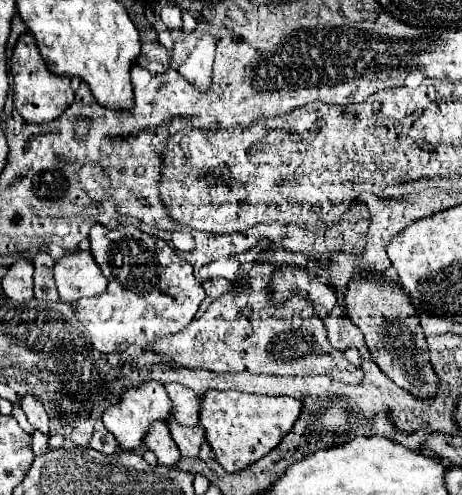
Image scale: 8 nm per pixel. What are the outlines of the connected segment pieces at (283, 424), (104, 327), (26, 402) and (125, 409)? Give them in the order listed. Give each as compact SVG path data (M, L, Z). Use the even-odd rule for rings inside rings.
M206 391L200 401L200 425L206 429L216 461L228 471L240 471L270 453L292 429L302 403L292 397L250 395L240 391Z
M98 223L90 229L90 251L102 269L102 275L108 279L108 289L96 297L76 301L74 311L76 319L88 329L92 345L102 353L122 353L130 345L146 349L156 339L186 329L204 301L204 289L194 275L194 267L190 263L182 263L176 251L164 239L148 235L138 227L120 225L116 229L108 229Z
M36 395L22 397L22 409L24 409L28 421L34 425L34 429L48 433L48 413Z
M146 381L140 387L132 387L128 391L122 391L120 401L114 403L112 407L108 407L108 411L104 411L102 421L104 421L106 429L110 433L114 433L114 437L120 443L120 447L124 451L132 451L132 449L136 449L142 443L142 437L148 431L152 421L166 419L170 407L172 407L172 403L170 403L170 397L168 397L164 385L156 383L156 381Z

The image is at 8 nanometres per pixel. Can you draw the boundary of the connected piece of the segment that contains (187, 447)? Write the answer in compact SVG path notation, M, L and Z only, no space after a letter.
M168 419L168 427L170 427L170 435L176 441L180 453L184 457L196 457L204 439L204 429L200 425L196 427L188 427L188 425L180 425L174 419Z

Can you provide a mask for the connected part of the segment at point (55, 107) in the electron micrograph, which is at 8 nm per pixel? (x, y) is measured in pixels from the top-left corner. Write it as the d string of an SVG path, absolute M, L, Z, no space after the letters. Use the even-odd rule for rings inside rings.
M30 31L22 33L14 47L14 53L10 59L10 71L14 77L14 109L24 117L24 121L46 123L60 117L72 105L74 91L70 87L70 77L52 75L52 71L46 69L46 63L40 57L40 51Z

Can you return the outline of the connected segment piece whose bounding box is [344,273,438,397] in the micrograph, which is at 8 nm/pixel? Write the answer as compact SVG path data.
M362 273L362 279L348 283L344 293L346 317L360 327L366 347L372 355L372 361L402 389L410 391L416 397L436 395L436 375L430 365L430 353L426 337L420 329L420 321L412 301L396 285L388 283L384 275Z

